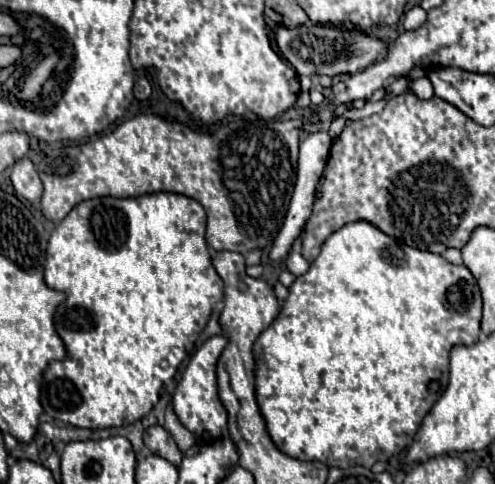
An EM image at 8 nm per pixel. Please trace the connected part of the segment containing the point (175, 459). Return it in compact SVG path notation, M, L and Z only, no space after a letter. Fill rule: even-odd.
M151 426L151 428L147 428L145 434L143 434L143 442L145 442L145 446L153 454L167 458L175 466L179 466L179 462L183 460L183 452L177 448L175 440L171 438L171 434L163 426Z

